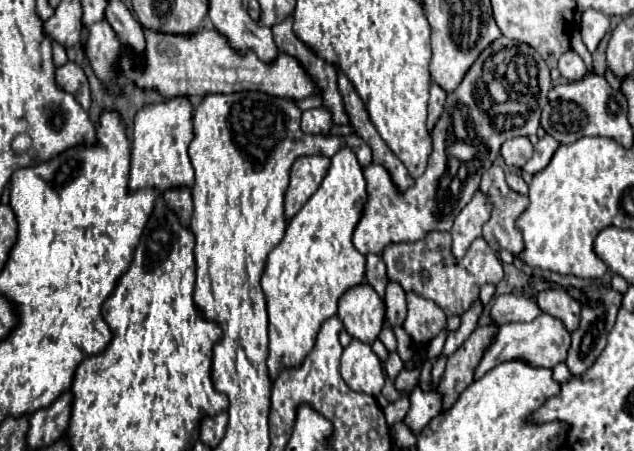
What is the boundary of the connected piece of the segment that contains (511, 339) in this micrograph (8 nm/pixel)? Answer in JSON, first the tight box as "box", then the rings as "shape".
{"box":[476,312,570,378],"shape":[[[544,312],[538,318],[534,318],[532,322],[510,322],[510,324],[500,326],[496,338],[492,340],[490,348],[486,350],[482,362],[476,370],[476,378],[480,378],[480,374],[486,374],[492,366],[498,366],[500,362],[506,362],[512,358],[520,358],[532,366],[554,368],[556,364],[566,362],[568,348],[570,348],[570,332],[566,330],[564,322],[556,316],[550,316]]]}

